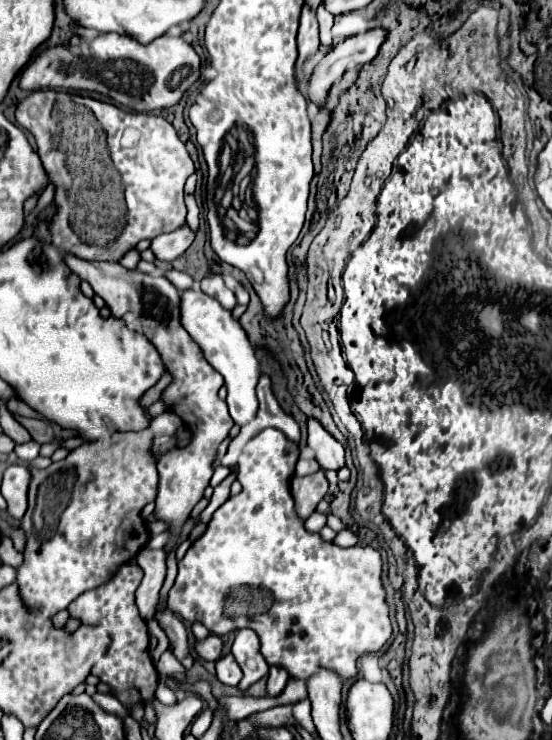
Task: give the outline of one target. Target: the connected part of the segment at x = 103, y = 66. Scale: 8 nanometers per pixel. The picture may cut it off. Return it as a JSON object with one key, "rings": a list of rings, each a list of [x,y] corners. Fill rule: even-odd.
{"rings":[[[170,28],[147,45],[119,33],[105,33],[83,43],[53,45],[39,51],[31,63],[27,63],[27,67],[17,75],[17,83],[23,91],[91,91],[139,113],[171,107],[179,103],[183,93],[199,77],[201,59],[193,47],[183,41],[184,32],[181,28]]]}

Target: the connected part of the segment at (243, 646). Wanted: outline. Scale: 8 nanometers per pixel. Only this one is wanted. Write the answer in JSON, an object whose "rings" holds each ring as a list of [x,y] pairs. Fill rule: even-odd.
{"rings":[[[239,629],[235,633],[235,643],[233,643],[231,653],[235,655],[237,663],[241,665],[243,673],[245,673],[245,677],[237,685],[239,691],[247,691],[249,685],[253,685],[255,681],[259,681],[261,677],[267,675],[269,665],[263,659],[263,655],[259,651],[259,639],[251,629]]]}

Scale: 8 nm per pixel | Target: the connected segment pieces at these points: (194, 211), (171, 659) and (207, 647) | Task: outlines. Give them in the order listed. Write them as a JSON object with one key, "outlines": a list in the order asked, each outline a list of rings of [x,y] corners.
{"outlines":[[[[185,193],[185,207],[187,207],[187,225],[193,231],[197,231],[197,227],[199,227],[199,207],[197,207],[193,195],[189,195],[189,193]]],[[[168,650],[161,655],[161,666],[156,666],[156,669],[158,673],[164,675],[171,675],[173,673],[186,674],[186,669]]],[[[207,635],[205,639],[193,639],[195,653],[205,661],[217,661],[221,655],[221,639],[217,635]]]]}

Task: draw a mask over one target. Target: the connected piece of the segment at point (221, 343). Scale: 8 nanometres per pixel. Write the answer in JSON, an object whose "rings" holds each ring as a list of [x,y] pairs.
{"rings":[[[189,289],[181,293],[181,323],[183,327],[193,335],[193,339],[199,343],[207,363],[219,371],[225,379],[227,387],[227,405],[229,413],[235,421],[235,425],[243,425],[249,419],[253,419],[259,401],[255,395],[255,387],[259,381],[259,361],[255,357],[255,349],[241,327],[241,323],[233,317],[231,309],[225,309],[217,299],[211,299],[209,295],[201,293],[199,289]]]}

